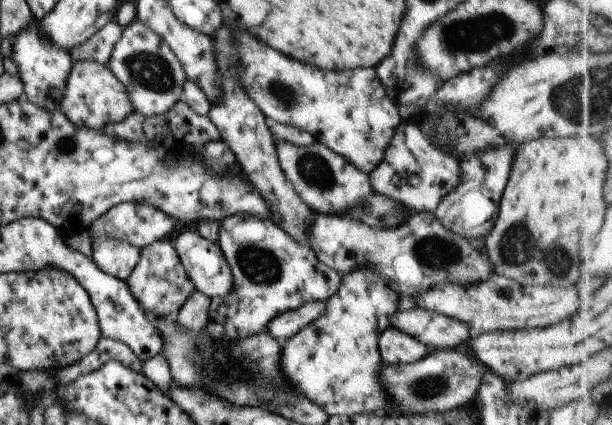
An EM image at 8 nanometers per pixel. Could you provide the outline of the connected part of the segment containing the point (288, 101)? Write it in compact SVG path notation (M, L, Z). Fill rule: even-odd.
M244 30L232 31L238 50L236 76L242 88L271 122L296 126L343 156L356 168L371 173L384 158L386 148L402 124L398 106L388 98L375 68L322 72L310 64L272 50Z

